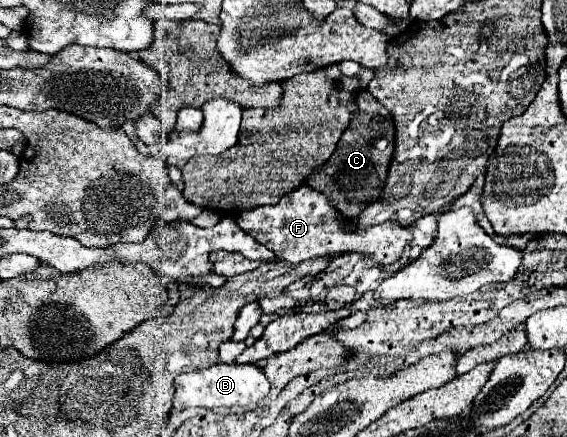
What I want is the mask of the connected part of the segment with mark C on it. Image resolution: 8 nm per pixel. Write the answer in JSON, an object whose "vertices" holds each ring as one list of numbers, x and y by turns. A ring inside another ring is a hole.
{"vertices":[[361,91,357,95,357,107,359,111,343,131,335,153,323,165,323,171,327,173,315,171,305,181,315,191,327,193,329,201,347,219,357,217,357,213,361,213,365,205,375,203,381,197,381,189,385,185,387,169,395,149,395,125,389,111,369,91]]}

